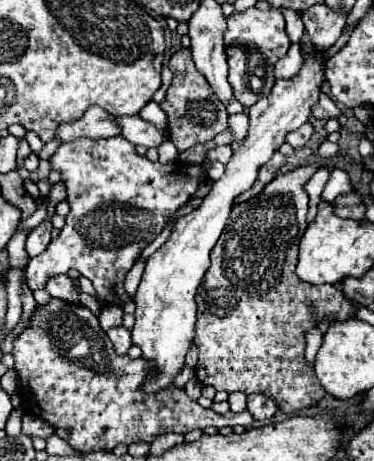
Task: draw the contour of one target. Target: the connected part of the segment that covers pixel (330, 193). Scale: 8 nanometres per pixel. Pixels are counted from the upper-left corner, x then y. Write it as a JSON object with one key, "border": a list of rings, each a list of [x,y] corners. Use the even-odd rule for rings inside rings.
{"border":[[[333,170],[333,172],[331,172],[331,178],[329,178],[327,186],[325,186],[325,190],[321,192],[321,200],[331,204],[331,202],[333,202],[333,200],[335,200],[339,194],[349,192],[349,190],[351,190],[349,178],[345,178],[341,170]]]}

